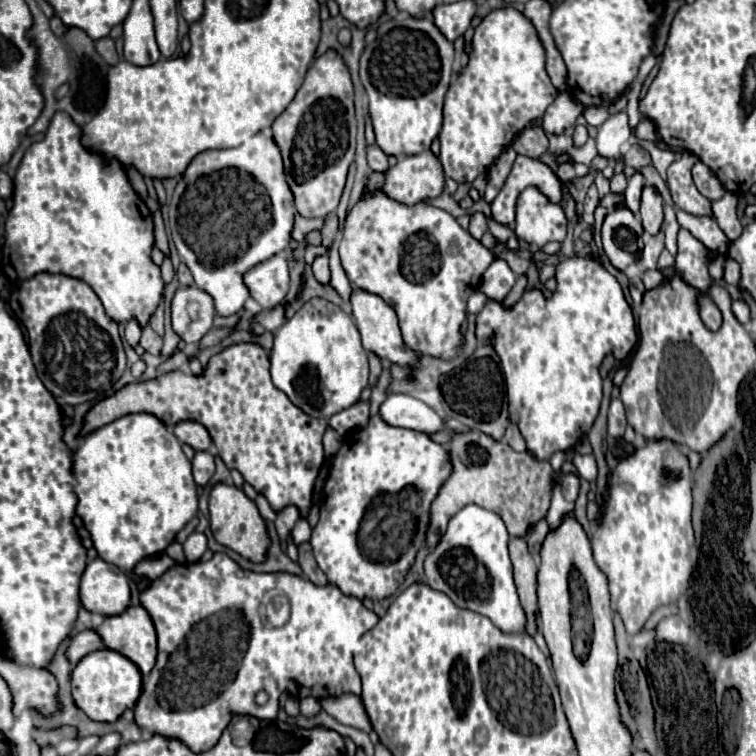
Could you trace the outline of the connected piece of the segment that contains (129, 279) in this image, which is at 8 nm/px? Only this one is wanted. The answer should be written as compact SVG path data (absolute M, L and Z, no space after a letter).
M57 112L51 120L51 126L45 134L45 138L41 142L31 144L31 148L25 152L17 174L15 174L15 192L13 192L13 208L7 216L5 222L5 246L3 246L3 272L5 276L13 282L13 284L21 284L23 280L39 274L39 272L51 272L51 274L67 274L73 278L81 278L85 280L95 294L101 298L105 312L115 320L115 322L127 322L129 318L137 318L141 326L145 326L153 314L153 310L157 308L161 296L163 296L163 278L161 278L161 270L159 266L153 264L151 260L151 248L153 248L153 218L151 212L147 210L145 202L135 194L135 190L129 184L129 178L123 170L123 166L117 160L111 162L103 162L103 158L99 154L91 154L81 146L81 128L65 114L65 112Z

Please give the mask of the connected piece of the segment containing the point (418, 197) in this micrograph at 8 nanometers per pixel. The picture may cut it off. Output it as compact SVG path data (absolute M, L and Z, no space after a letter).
M427 150L421 152L417 156L405 156L399 158L399 162L395 166L389 166L387 172L371 171L365 176L365 194L371 194L375 190L385 192L389 198L405 204L405 206L413 206L417 202L423 202L425 198L437 198L445 188L445 174L443 174L443 166L439 162L439 158Z

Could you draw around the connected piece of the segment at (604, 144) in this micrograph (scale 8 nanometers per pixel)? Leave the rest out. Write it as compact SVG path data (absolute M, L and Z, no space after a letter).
M617 112L613 116L609 116L597 132L597 150L601 156L607 158L615 158L621 152L621 146L629 140L631 136L631 128L629 128L629 118L627 112Z

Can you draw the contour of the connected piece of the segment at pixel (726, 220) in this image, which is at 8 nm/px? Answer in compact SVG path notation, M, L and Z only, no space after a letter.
M715 200L713 202L713 214L715 214L715 220L719 224L719 228L725 232L725 236L733 242L741 236L743 232L743 226L735 214L735 208L737 208L737 202L723 202L723 200Z

